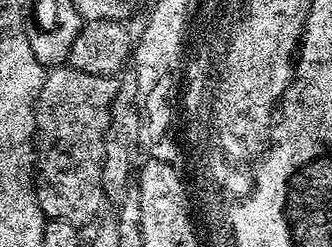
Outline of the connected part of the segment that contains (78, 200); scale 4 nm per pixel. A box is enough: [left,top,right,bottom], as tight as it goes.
[33,64,118,228]

